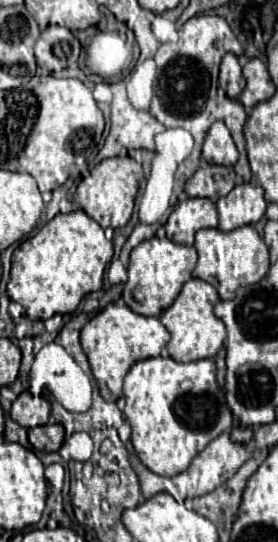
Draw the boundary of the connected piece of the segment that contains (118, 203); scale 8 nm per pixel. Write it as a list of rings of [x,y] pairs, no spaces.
[[[130,156],[126,158],[108,158],[102,160],[90,175],[84,178],[74,192],[73,202],[76,210],[82,210],[94,218],[102,228],[122,228],[128,224],[132,210],[134,210],[134,198],[138,194],[140,182],[144,180],[142,166],[132,160]]]

